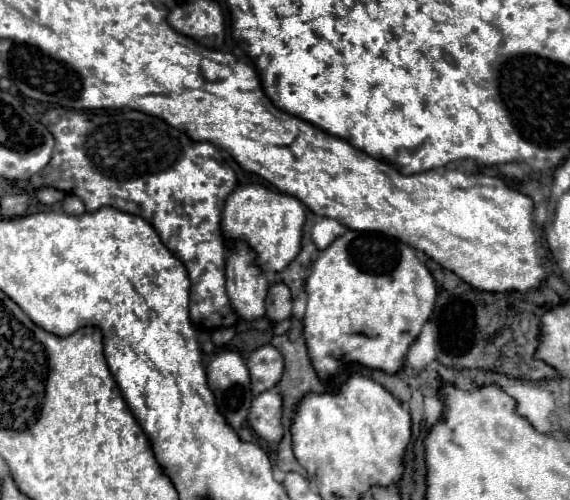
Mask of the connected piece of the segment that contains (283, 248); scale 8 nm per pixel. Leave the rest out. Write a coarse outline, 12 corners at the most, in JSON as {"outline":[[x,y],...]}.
{"outline":[[261,184],[225,200],[225,246],[247,242],[263,272],[301,250],[303,204]]}

